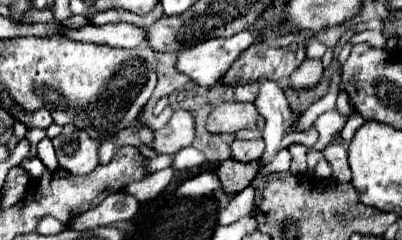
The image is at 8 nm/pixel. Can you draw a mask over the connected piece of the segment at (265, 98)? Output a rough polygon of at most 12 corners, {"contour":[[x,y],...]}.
{"contour":[[261,80],[255,100],[265,118],[263,164],[300,143],[312,148],[319,133],[291,128],[291,108],[281,86]]}

